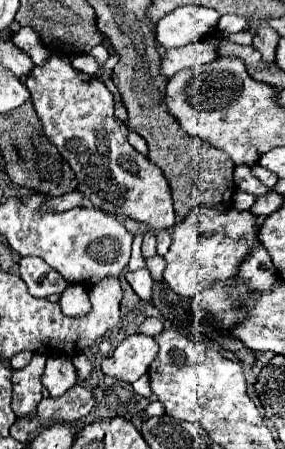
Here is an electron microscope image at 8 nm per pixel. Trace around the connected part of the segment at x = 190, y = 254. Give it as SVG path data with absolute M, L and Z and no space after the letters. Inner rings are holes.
M195 207L195 211L169 229L169 235L171 247L165 255L167 267L163 271L163 279L175 293L183 297L193 297L199 291L205 291L205 287L213 287L213 283L235 277L241 259L245 259L253 243L259 243L257 217L249 211L237 209L219 211Z

